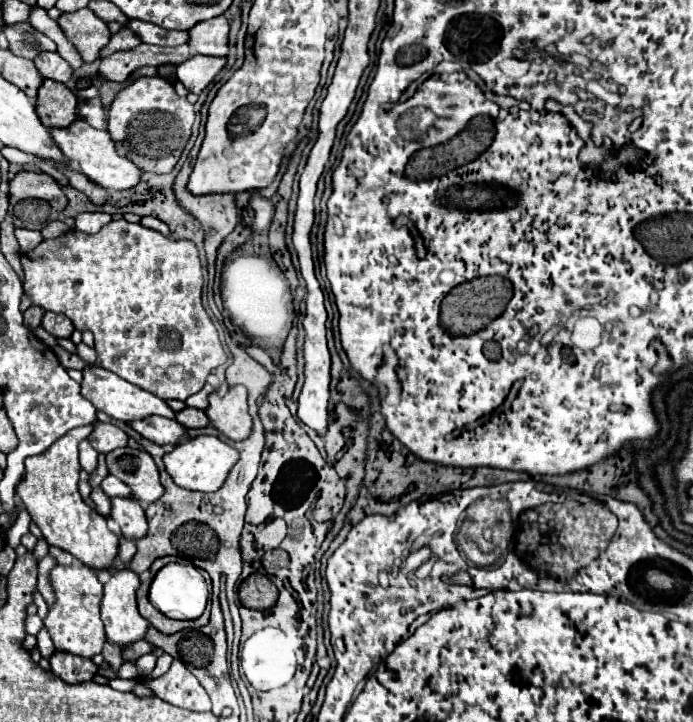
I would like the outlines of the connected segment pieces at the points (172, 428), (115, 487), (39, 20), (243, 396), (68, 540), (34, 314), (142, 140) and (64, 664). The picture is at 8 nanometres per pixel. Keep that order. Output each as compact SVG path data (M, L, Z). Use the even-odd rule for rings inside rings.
M152 416L152 418L144 418L144 420L136 420L130 422L130 426L140 432L144 438L156 442L156 444L172 444L176 446L184 436L186 436L186 428L176 422L176 420L168 420L162 416Z
M112 474L102 480L100 488L102 488L110 498L132 498L132 500L136 500L136 496L132 494L132 490L130 490L124 482L120 482L116 476L112 476Z
M34 6L34 10L30 13L29 22L33 28L44 34L45 31L62 31L57 21L50 18L46 14L46 10L42 10L38 6Z
M244 386L228 388L222 398L218 396L218 392L214 392L206 414L212 426L230 440L244 440L252 432L252 416L248 414L248 392Z
M94 424L70 430L60 438L60 442L56 442L56 446L50 446L36 458L26 458L24 480L18 484L16 494L26 504L32 520L42 530L42 536L50 546L72 554L92 570L108 570L118 554L118 536L108 530L106 518L100 518L100 514L84 504L78 494L78 444L88 438L92 430Z
M32 304L32 306L24 312L24 324L26 324L30 330L34 330L34 328L40 326L42 316L44 316L44 310L42 310L40 306L34 306L34 304Z
M140 78L124 88L108 110L108 132L120 154L136 162L144 172L170 172L192 134L194 106L180 98L164 78Z
M52 654L50 668L54 676L64 680L66 684L82 684L90 682L98 670L92 660L86 658L72 658L72 654Z

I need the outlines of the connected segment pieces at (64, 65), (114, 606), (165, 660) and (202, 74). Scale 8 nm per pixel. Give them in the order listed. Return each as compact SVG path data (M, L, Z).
M44 52L40 54L40 58L34 60L34 64L44 78L50 78L62 84L68 82L74 74L74 70L68 66L68 62L58 52Z
M118 570L104 584L102 622L104 622L106 640L122 650L142 640L150 626L138 614L138 606L136 606L138 586L140 586L138 574L134 574L132 570Z
M162 654L162 656L158 658L158 662L156 662L156 668L154 668L146 678L158 678L158 676L166 674L168 668L170 668L170 664L172 664L172 658L170 658L168 654Z
M192 56L188 58L188 62L182 62L178 66L178 80L186 86L186 90L200 94L224 66L226 66L226 58Z

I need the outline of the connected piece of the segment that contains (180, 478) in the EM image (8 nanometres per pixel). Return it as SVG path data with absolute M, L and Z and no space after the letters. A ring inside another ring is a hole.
M196 436L192 440L180 442L172 452L168 452L164 456L164 464L166 464L166 472L172 476L172 480L178 486L196 492L216 492L228 478L238 458L240 458L238 450L228 442L220 440L218 436Z

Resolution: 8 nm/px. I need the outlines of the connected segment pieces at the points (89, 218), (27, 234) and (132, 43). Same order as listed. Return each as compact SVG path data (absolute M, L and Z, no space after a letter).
M84 212L84 214L76 216L76 230L86 232L86 234L96 234L110 220L112 220L112 216L106 212Z
M16 228L16 238L18 238L18 244L22 248L22 252L30 252L34 250L44 238L40 232L32 232L32 230L22 230L22 228Z
M122 28L118 34L112 34L112 38L110 38L108 46L102 50L100 58L106 58L106 56L110 56L110 54L114 54L114 52L118 52L118 50L136 48L140 42L142 42L142 40L140 40L130 28Z

